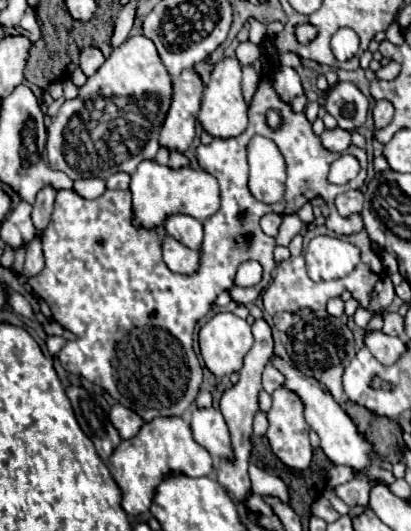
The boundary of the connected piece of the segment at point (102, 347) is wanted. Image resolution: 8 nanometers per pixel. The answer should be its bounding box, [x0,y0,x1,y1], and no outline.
[27,75,367,423]

